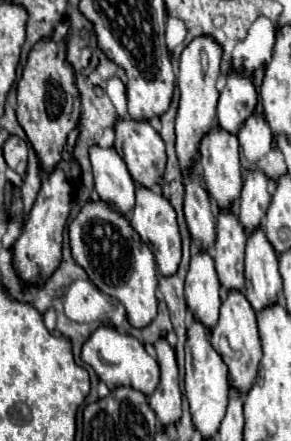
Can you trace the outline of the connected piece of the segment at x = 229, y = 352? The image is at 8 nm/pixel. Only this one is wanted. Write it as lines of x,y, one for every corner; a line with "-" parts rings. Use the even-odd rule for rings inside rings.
236,289
226,291
222,305
220,305
220,319
216,327
212,327
210,331
210,343
214,345
214,349
222,355
224,363
228,365
228,371
230,371
228,375
234,387
238,387
242,395
246,395
246,391
252,387
256,379
258,363
262,359
262,347
260,347
260,337
256,329
256,313
242,291
236,291

